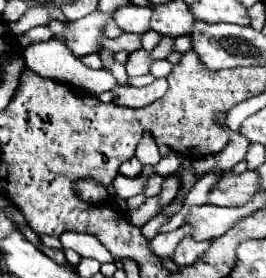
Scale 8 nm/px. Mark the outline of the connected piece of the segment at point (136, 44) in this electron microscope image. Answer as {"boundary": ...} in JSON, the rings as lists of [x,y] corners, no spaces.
{"boundary":[[[122,34],[120,38],[114,38],[114,40],[104,38],[102,48],[110,48],[112,52],[120,52],[120,50],[134,52],[134,50],[142,48],[142,42],[140,42],[140,36],[136,36],[136,34]]]}

